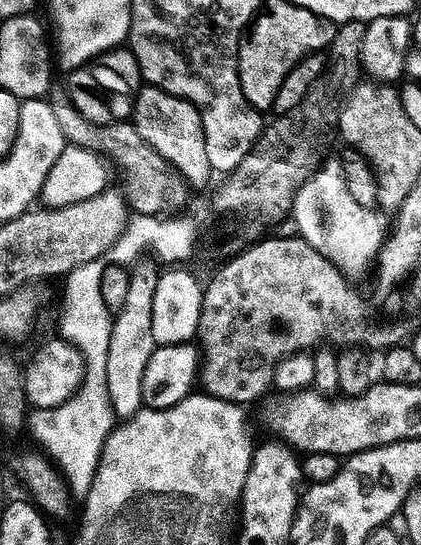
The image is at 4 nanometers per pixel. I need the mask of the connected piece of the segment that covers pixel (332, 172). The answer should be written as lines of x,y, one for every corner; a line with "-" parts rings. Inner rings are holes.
334,160
327,166
319,165
317,169
309,175
309,178
298,187
292,199
292,214
294,210
294,222
298,225
297,233
309,246
316,248
337,270
351,279
358,280
358,277
366,269
375,265
376,259
382,253
384,245
384,230
382,234
382,222
378,219
377,209
364,208
363,205
356,204
352,193
349,191
348,182
345,180
345,172
341,161

